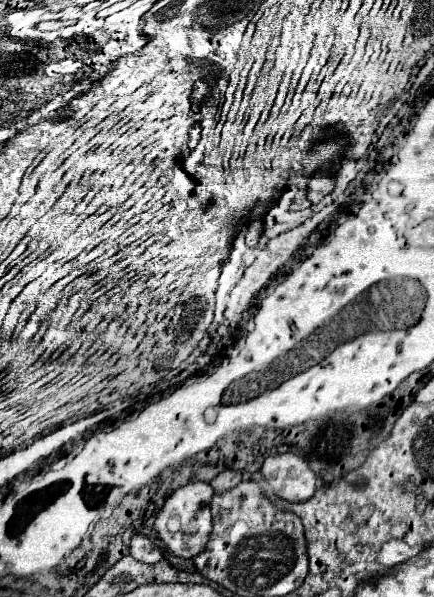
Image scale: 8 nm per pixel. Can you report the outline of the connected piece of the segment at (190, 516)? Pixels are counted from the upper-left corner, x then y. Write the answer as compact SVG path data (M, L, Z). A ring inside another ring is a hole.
M190 482L182 488L178 488L162 506L162 510L156 516L154 530L158 540L164 544L164 548L178 558L190 560L198 552L204 550L208 536L212 532L212 514L210 514L210 500L214 496L214 490L206 482Z

